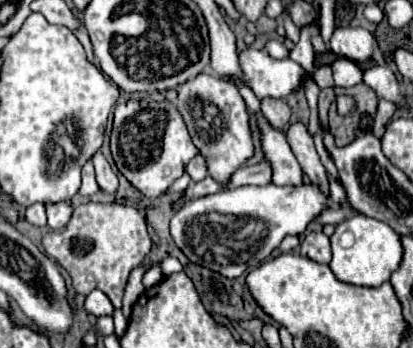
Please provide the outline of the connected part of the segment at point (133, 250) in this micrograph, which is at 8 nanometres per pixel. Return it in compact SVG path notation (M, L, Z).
M88 202L74 208L72 218L62 232L48 232L42 238L42 246L46 256L54 258L70 274L78 294L86 296L90 290L100 288L114 308L120 308L128 274L134 266L142 264L152 248L152 240L146 230L146 218L138 210L130 206Z

